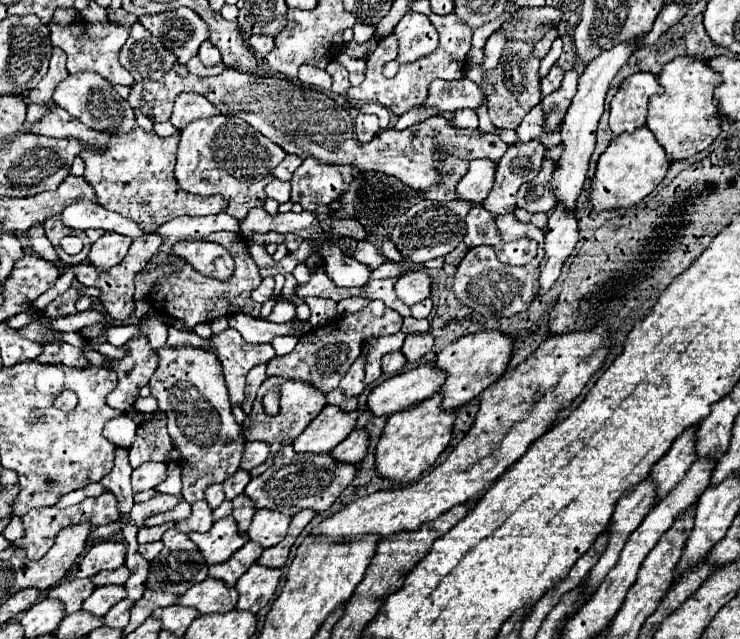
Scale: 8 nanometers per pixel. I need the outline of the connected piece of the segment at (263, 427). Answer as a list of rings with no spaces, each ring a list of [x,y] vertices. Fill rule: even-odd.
[[[269,377],[261,387],[259,387],[259,393],[257,393],[257,399],[253,403],[253,409],[251,413],[247,415],[247,419],[243,421],[243,429],[245,429],[245,437],[247,441],[267,441],[271,445],[269,457],[265,463],[255,467],[250,471],[252,478],[258,477],[264,473],[272,464],[277,451],[281,451],[283,447],[291,445],[293,439],[319,415],[319,411],[323,409],[325,405],[325,395],[317,389],[313,389],[311,385],[305,385],[303,381],[281,381],[281,377]],[[271,389],[279,389],[281,397],[279,397],[279,413],[277,415],[267,415],[265,409],[263,409],[263,395]]]

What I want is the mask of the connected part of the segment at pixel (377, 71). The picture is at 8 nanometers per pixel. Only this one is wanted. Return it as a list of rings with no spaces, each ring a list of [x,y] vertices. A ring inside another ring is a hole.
[[[431,13],[429,19],[431,19],[431,23],[435,25],[435,29],[439,33],[439,47],[435,49],[433,55],[423,57],[421,61],[413,61],[413,63],[407,63],[407,65],[401,65],[397,75],[393,79],[387,79],[383,75],[383,65],[397,57],[397,37],[389,35],[389,37],[381,39],[377,43],[377,49],[369,55],[365,81],[361,85],[357,85],[357,87],[349,87],[347,95],[357,99],[357,101],[371,101],[371,103],[377,101],[383,107],[387,107],[391,113],[403,115],[403,113],[419,107],[425,101],[427,87],[429,87],[429,83],[433,79],[437,79],[437,77],[439,79],[447,79],[447,81],[461,79],[463,71],[465,71],[465,55],[471,49],[473,29],[467,27],[463,21],[457,21],[457,17],[453,17],[453,13],[451,15],[435,15],[435,13]]]

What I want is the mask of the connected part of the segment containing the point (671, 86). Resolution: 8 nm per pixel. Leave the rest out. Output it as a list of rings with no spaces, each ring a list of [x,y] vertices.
[[[675,57],[671,63],[667,63],[659,75],[659,85],[663,87],[661,95],[653,95],[649,101],[649,115],[647,115],[647,127],[653,131],[655,139],[659,141],[659,145],[665,147],[667,157],[671,161],[679,161],[679,159],[687,159],[703,149],[707,149],[715,137],[719,135],[719,125],[721,125],[721,117],[719,111],[713,103],[713,89],[721,83],[721,75],[715,73],[713,69],[707,67],[705,61],[701,59],[693,59],[693,57]]]

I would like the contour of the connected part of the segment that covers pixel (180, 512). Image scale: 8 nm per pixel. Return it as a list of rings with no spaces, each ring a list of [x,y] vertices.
[[[183,499],[183,501],[179,501],[173,509],[169,509],[169,511],[165,511],[165,513],[159,513],[159,515],[153,515],[153,517],[149,517],[149,521],[145,523],[145,525],[161,525],[161,523],[167,523],[167,521],[181,521],[181,519],[187,519],[191,515],[191,505]]]

